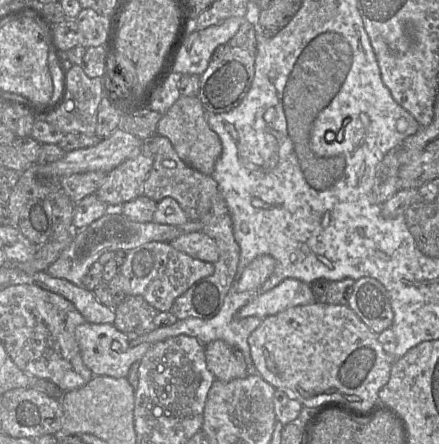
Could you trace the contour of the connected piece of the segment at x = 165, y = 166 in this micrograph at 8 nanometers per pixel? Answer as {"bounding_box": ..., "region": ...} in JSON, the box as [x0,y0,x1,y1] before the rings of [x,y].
{"bounding_box":[142,134,219,222],"region":[[[155,134],[149,140],[154,161],[143,183],[142,195],[155,202],[166,197],[173,198],[185,212],[189,221],[201,222],[211,209],[214,197],[219,194],[217,182],[211,175],[203,174],[181,160],[168,138]]]}

